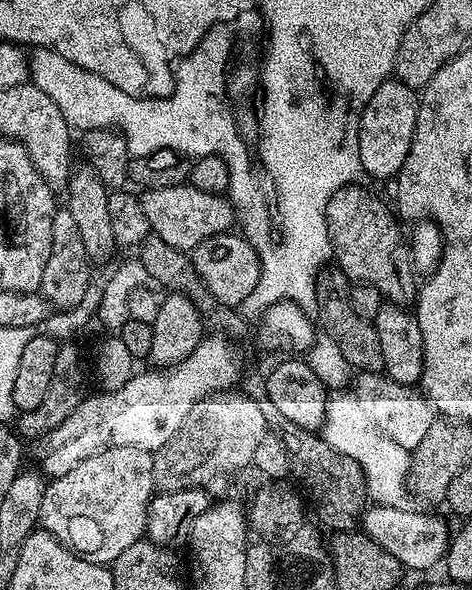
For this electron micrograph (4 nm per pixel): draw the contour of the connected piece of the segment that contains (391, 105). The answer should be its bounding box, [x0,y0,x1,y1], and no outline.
[358,79,419,181]

